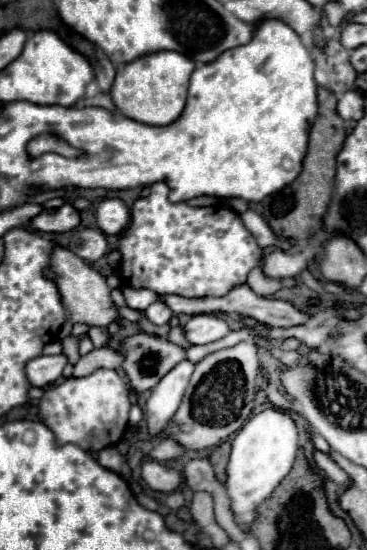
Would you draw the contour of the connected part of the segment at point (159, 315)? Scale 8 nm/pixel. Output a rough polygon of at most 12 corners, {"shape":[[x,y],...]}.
{"shape":[[153,302],[145,314],[157,324],[169,324],[173,312],[165,302]]}

